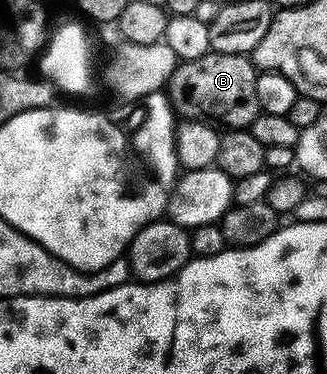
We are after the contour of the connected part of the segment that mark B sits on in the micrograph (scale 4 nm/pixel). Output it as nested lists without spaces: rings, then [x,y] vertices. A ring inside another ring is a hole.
[[[210,50],[208,55],[195,57],[178,62],[173,70],[173,76],[167,84],[167,94],[178,116],[189,121],[208,121],[220,125],[225,129],[249,129],[256,119],[263,114],[259,105],[259,92],[256,89],[258,68],[254,67],[249,55],[236,55],[235,53],[219,53]]]

